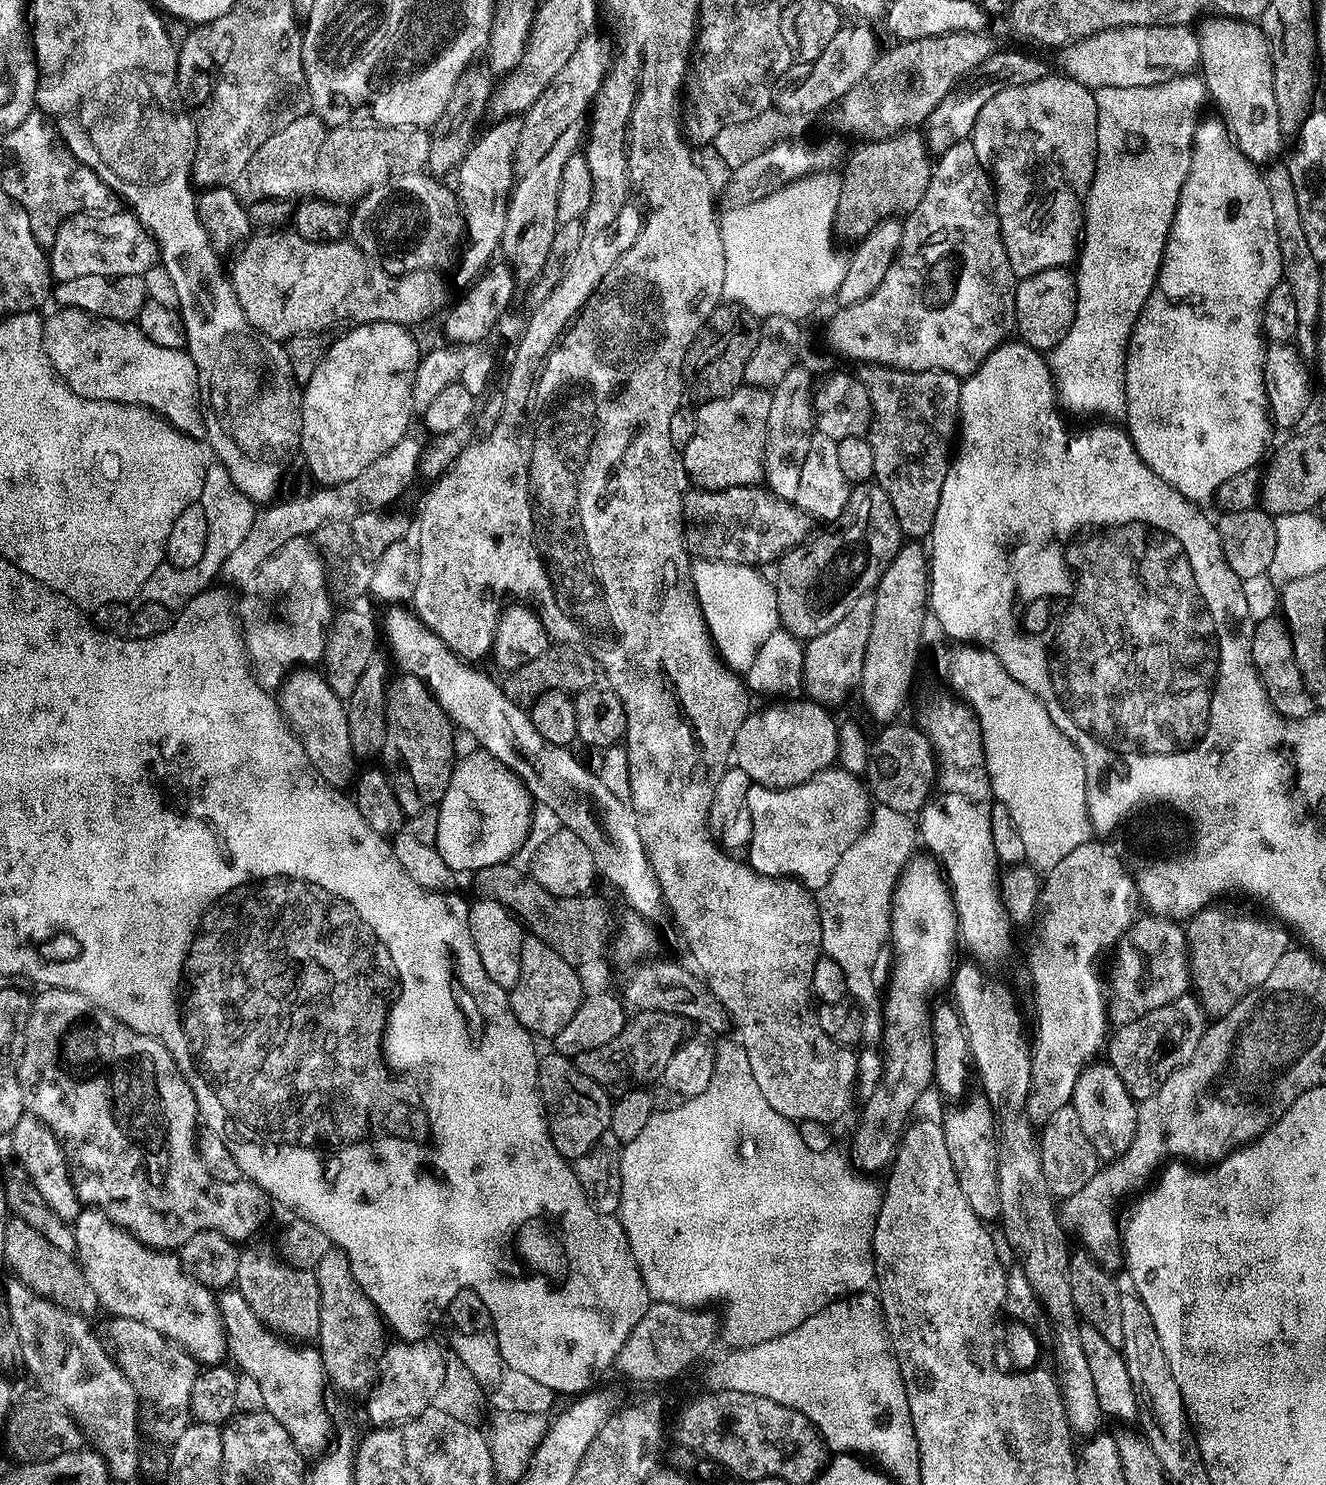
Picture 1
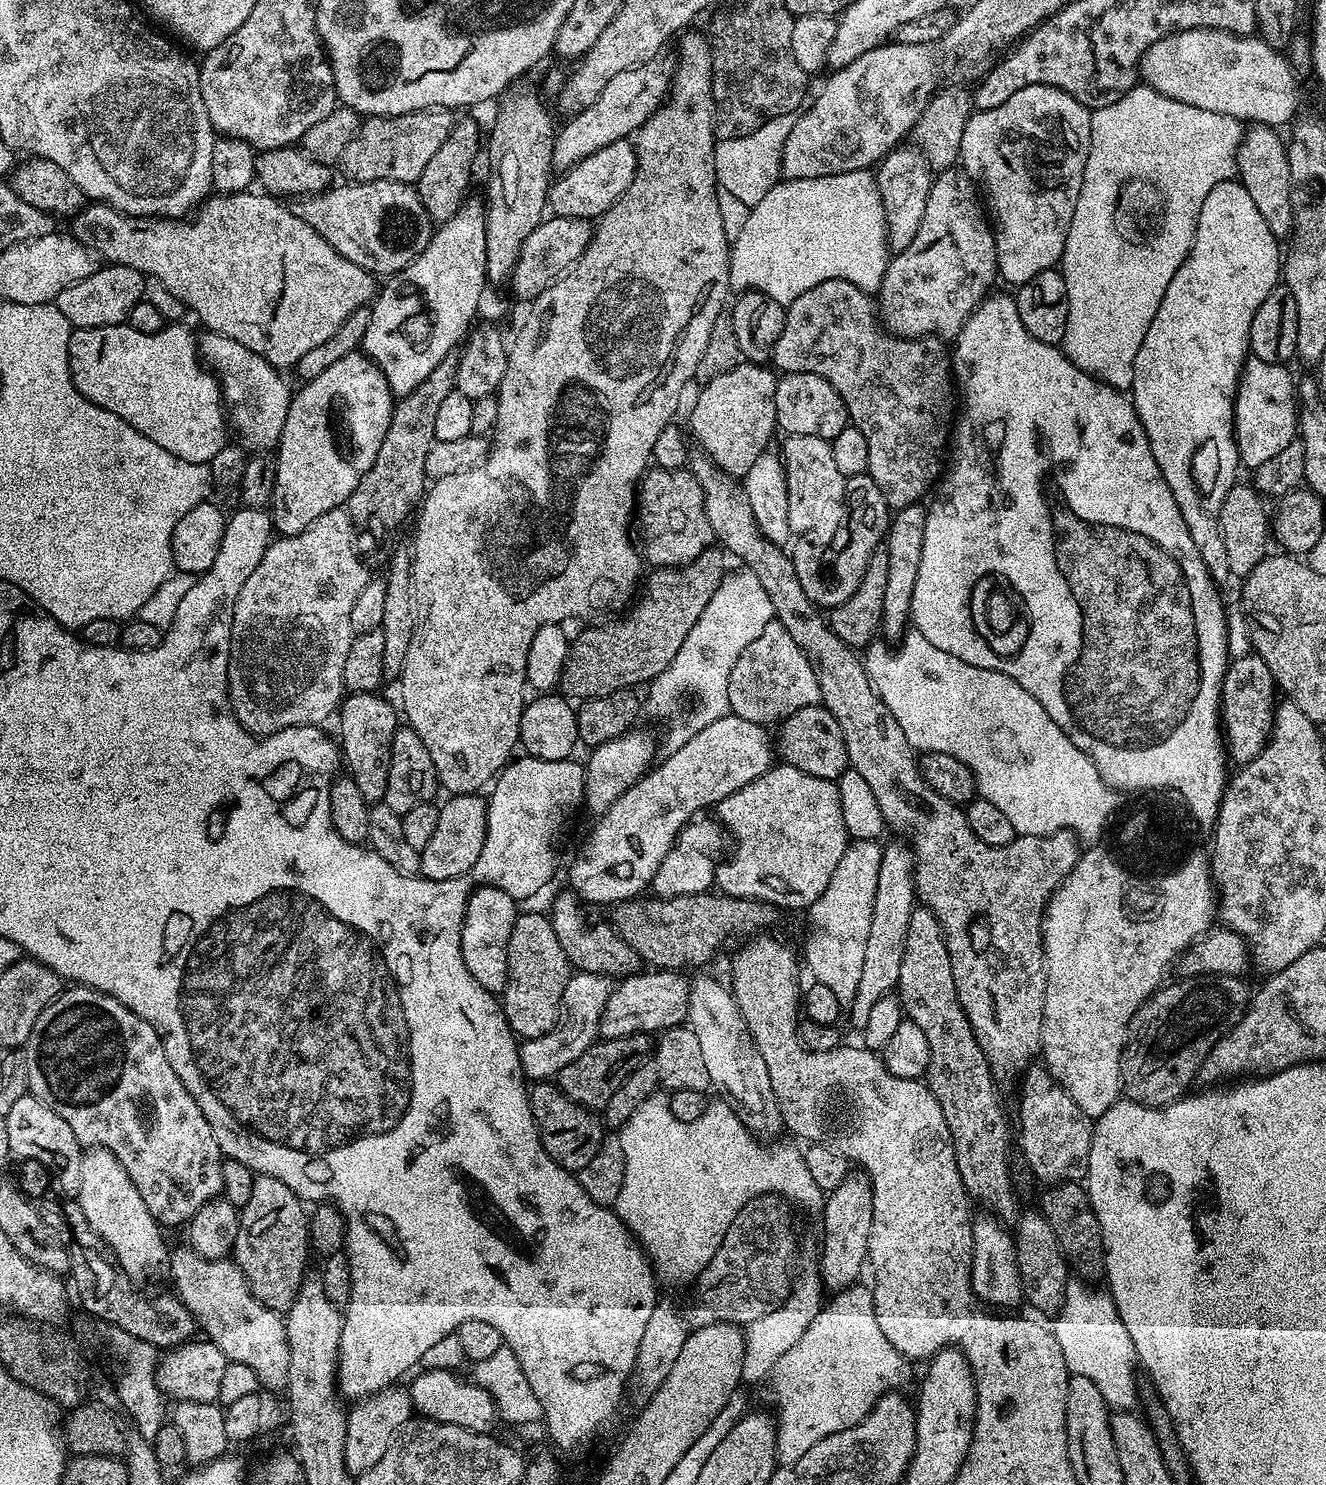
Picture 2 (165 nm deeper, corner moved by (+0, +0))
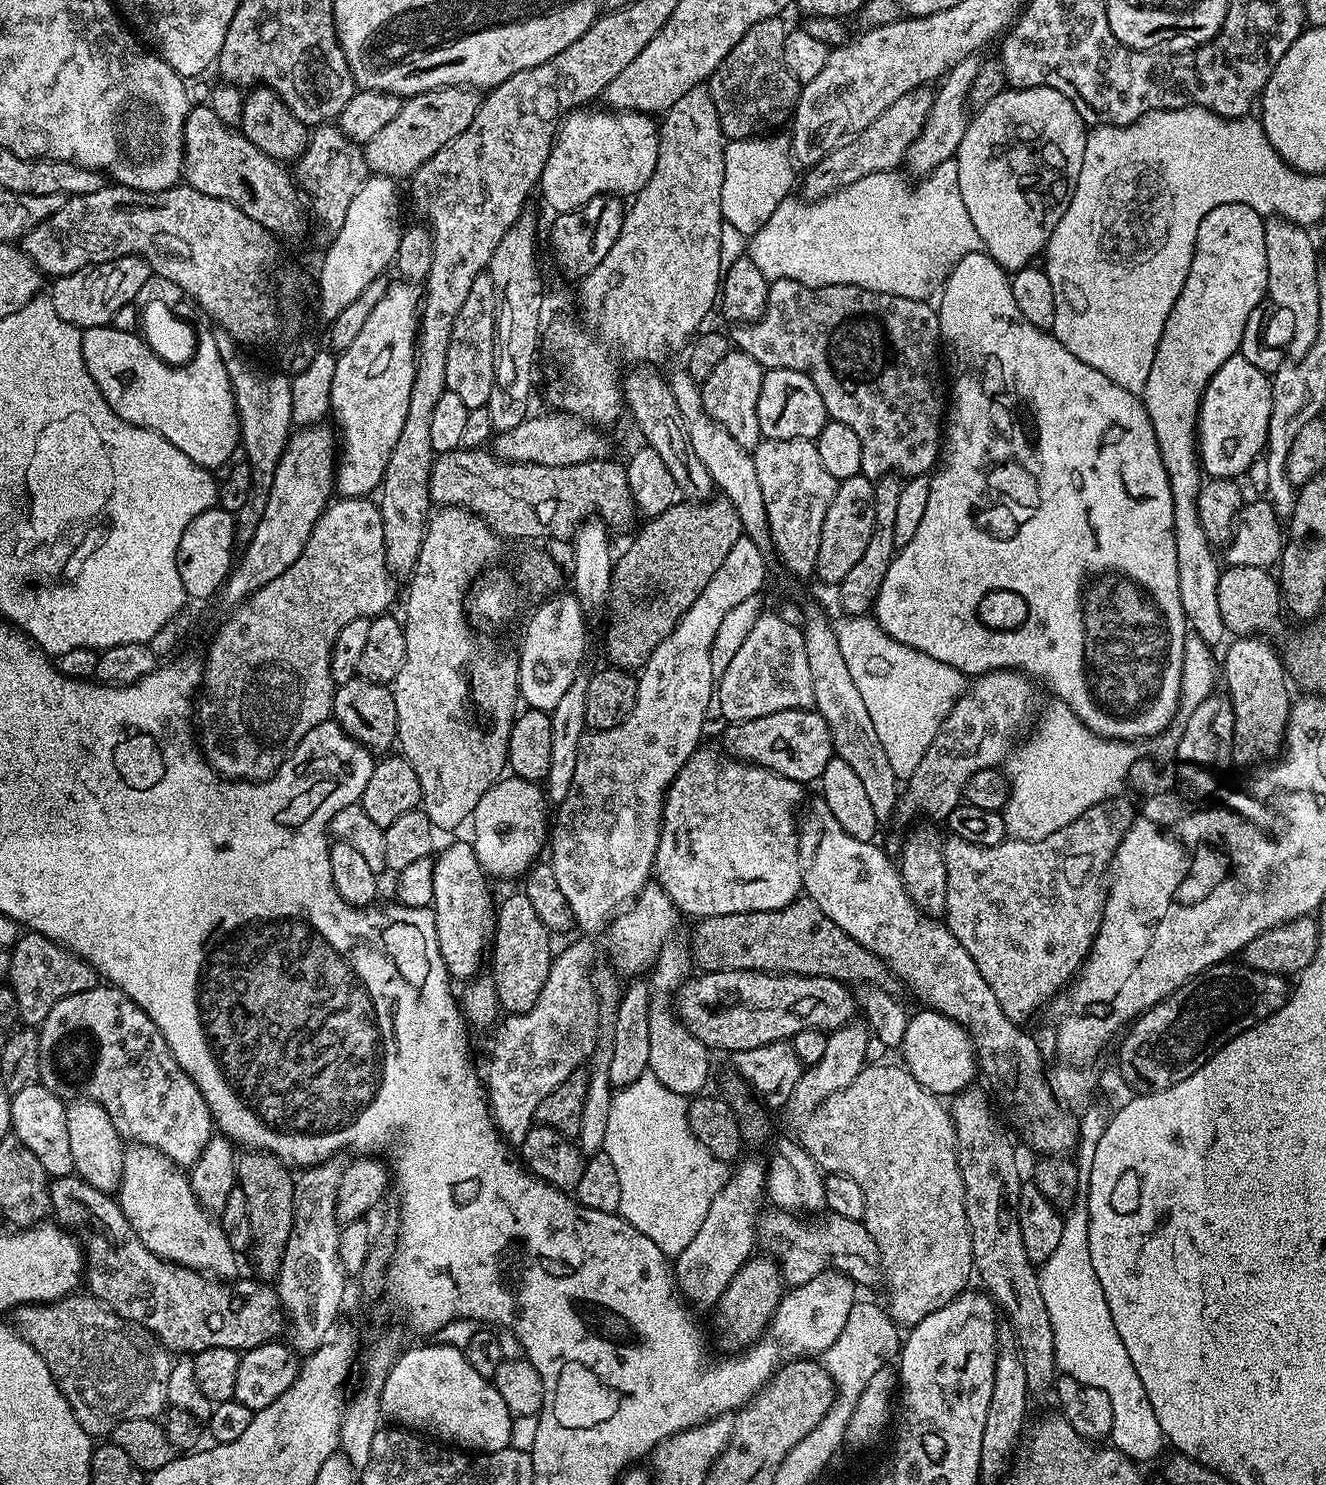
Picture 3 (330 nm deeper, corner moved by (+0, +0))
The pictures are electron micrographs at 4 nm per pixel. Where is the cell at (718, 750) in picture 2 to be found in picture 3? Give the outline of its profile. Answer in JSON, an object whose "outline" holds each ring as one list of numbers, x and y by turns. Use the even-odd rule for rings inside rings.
{"outline":[[807,708,782,710,778,714,766,714,766,718,754,718,741,724,729,723,727,727,722,748,728,755,736,757,741,762,756,764,760,768,769,768,777,776,785,776,803,785,807,785,808,780,819,781,820,775,824,773,834,755,830,726,826,726,826,718,822,718,822,714,815,710]]}

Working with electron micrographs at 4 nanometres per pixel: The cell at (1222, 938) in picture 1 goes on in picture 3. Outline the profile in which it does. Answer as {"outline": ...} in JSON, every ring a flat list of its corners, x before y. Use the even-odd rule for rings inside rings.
{"outline":[[1259,635,1241,636,1233,639,1231,641,1233,644,1224,652,1224,660,1222,656,1222,684,1228,687,1226,695,1232,701,1232,709,1234,710,1234,734,1230,739,1232,742,1232,762,1236,766,1239,764,1259,766,1271,761,1281,755,1286,743,1284,735,1294,700,1293,697,1288,697,1290,684,1286,679,1281,653,1277,649,1275,652,1264,640,1267,639,1261,638]]}

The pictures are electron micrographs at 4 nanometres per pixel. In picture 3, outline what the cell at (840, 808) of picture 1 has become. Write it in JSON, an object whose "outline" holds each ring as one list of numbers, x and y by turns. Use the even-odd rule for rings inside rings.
{"outline":[[697,747,696,753,682,766,682,770,673,778,672,784,664,793,662,815,660,817,660,841,656,851,654,880,670,894,674,906,679,908,685,917,721,916,739,912,773,912,784,908,797,899,802,892,802,870,798,858,798,811,796,807,805,799,805,785,785,776,777,776,769,768,760,768,756,764,741,762,723,750,715,752,712,748]]}

